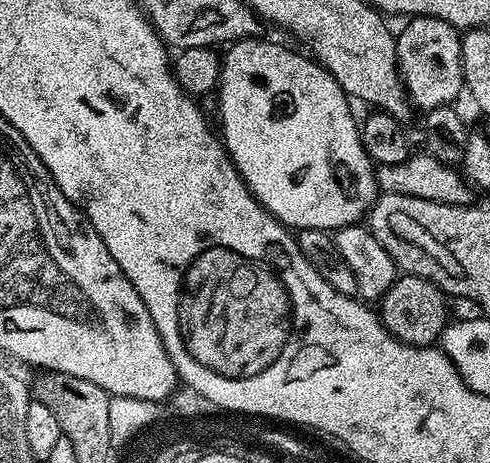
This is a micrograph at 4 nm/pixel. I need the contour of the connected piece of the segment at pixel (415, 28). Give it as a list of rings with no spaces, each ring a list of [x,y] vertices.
[[[416,16],[403,24],[406,25],[395,37],[398,72],[411,103],[424,112],[453,103],[453,99],[464,88],[459,29],[435,16]]]

